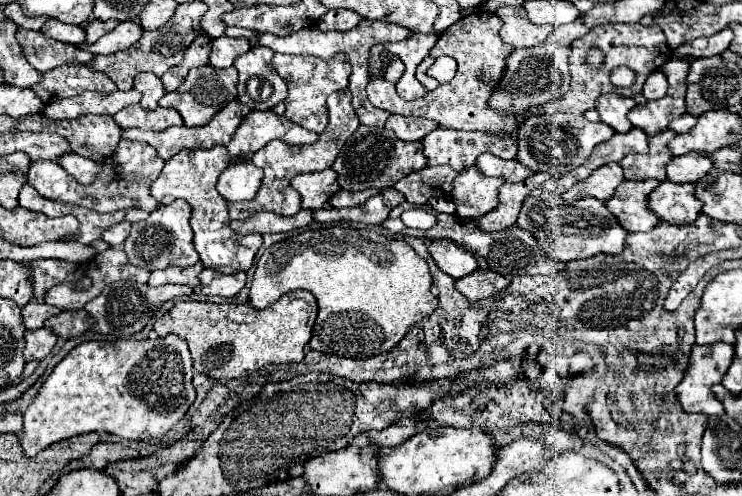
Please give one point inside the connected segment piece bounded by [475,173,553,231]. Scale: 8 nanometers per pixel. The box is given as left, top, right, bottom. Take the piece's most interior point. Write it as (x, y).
(511, 195)

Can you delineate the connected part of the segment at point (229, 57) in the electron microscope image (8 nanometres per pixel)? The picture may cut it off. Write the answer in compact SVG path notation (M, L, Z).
M219 37L211 43L211 55L209 55L209 65L217 69L231 67L233 61L243 55L247 49L251 49L251 43L241 37L241 39L231 39L231 37Z

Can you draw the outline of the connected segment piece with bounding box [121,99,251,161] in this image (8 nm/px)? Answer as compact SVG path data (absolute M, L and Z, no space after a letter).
M233 99L231 103L227 103L221 111L217 111L211 121L203 127L187 127L187 125L181 125L181 127L169 127L167 131L143 131L143 129L137 129L137 127L129 127L129 129L123 129L121 131L121 139L131 139L131 141L143 141L143 143L149 143L151 147L157 149L157 155L161 159L171 159L175 153L179 153L181 149L211 149L213 145L227 145L233 137L233 131L241 125L243 117L249 113L251 109L247 105L243 105L239 99Z

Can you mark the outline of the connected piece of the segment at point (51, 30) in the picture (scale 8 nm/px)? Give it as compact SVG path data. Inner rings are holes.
M49 19L41 31L55 39L55 41L63 41L63 43L73 43L73 45L79 45L85 41L85 29L79 27L79 25L65 25L61 21L55 21L55 19Z

